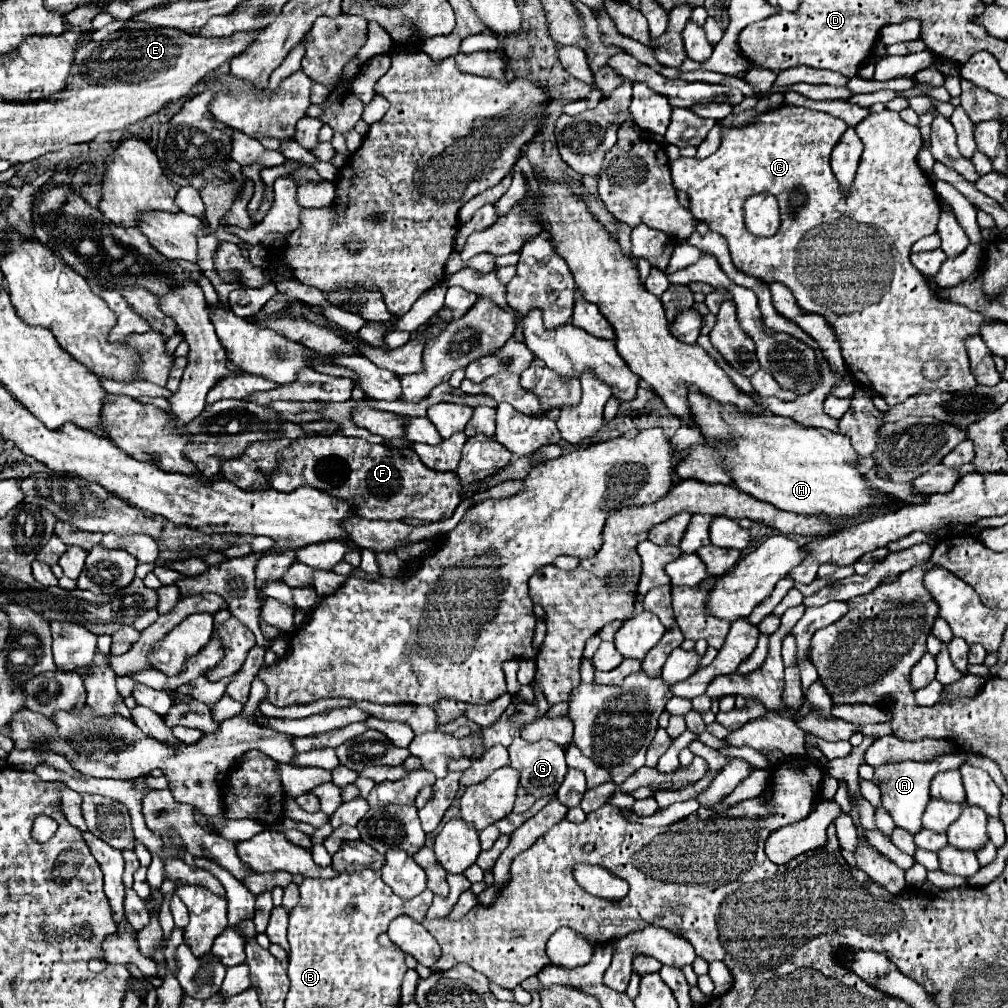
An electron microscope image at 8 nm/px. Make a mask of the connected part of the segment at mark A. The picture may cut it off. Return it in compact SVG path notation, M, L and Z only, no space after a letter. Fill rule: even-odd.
M962 752L948 754L946 758L938 758L938 762L890 762L890 766L876 768L878 778L882 778L882 802L884 810L892 816L898 828L918 834L922 830L922 814L926 810L926 804L930 802L930 782L938 772L948 772L954 768L960 768L964 762Z

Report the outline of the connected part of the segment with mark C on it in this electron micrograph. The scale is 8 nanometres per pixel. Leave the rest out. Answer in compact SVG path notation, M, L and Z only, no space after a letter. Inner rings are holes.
M780 106L776 110L758 114L750 126L724 128L722 144L712 156L702 160L682 156L676 158L670 164L672 182L676 190L688 194L690 212L694 218L706 222L712 232L718 232L726 238L732 262L740 272L764 280L766 284L782 282L792 290L798 306L804 312L822 314L830 322L840 340L842 356L848 370L852 372L852 378L862 386L876 390L890 406L900 404L922 390L968 390L976 384L976 380L970 372L966 340L980 334L980 328L988 322L988 316L970 310L964 304L942 300L938 296L938 288L932 288L910 262L910 246L922 236L936 232L938 216L942 212L930 178L916 164L916 154L922 148L920 130L906 124L894 110L868 114L860 124L856 124L854 130L864 144L864 152L850 194L844 194L832 174L830 152L846 128L848 124L844 120L826 112L800 106ZM758 192L770 192L780 202L782 226L770 238L758 238L750 234L744 228L742 210L738 210L738 206L742 206L750 194ZM796 192L806 196L800 206L792 204ZM904 252L906 274L902 270ZM928 360L948 364L946 374L938 380L926 380L922 368Z

